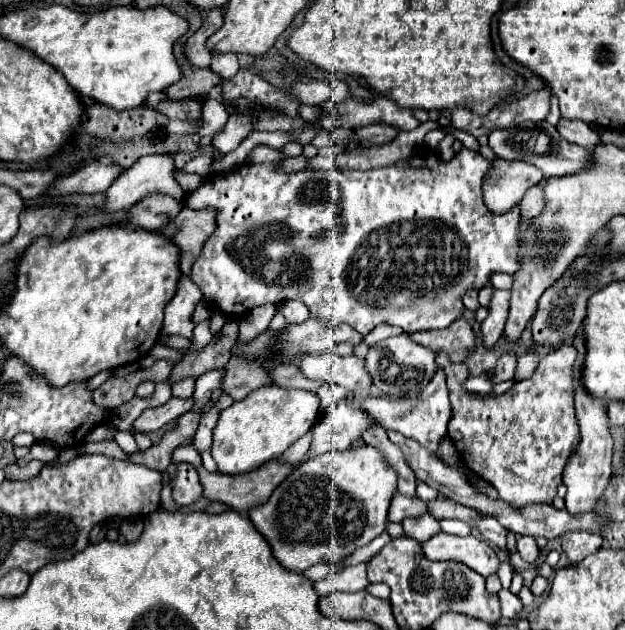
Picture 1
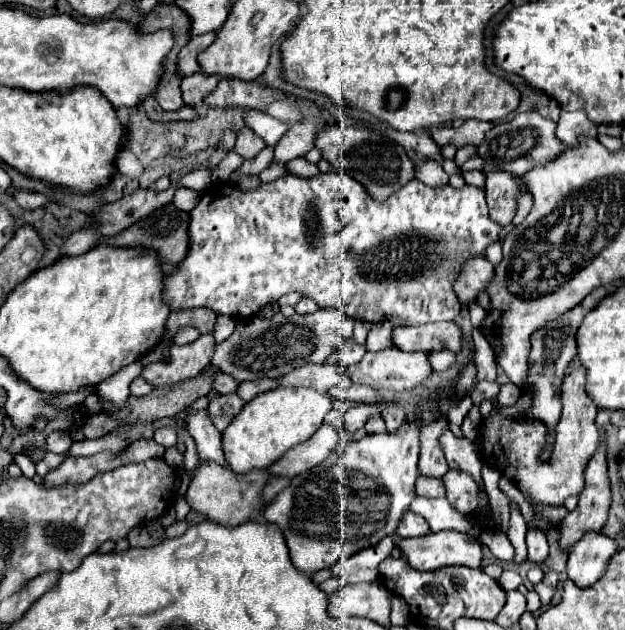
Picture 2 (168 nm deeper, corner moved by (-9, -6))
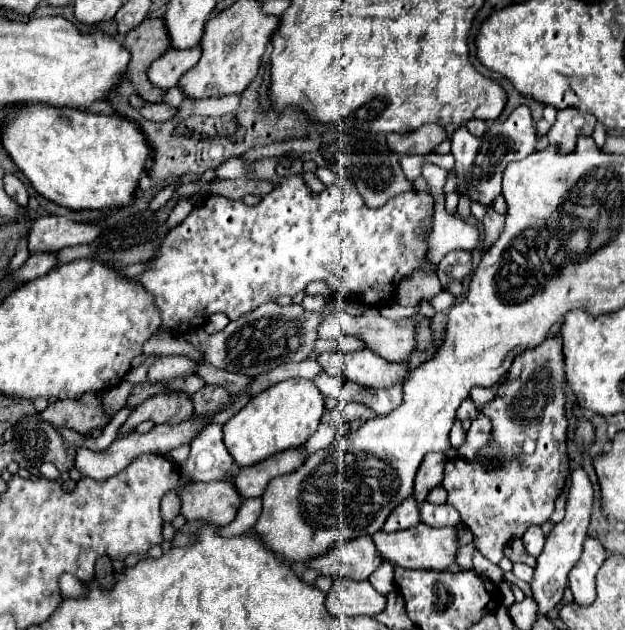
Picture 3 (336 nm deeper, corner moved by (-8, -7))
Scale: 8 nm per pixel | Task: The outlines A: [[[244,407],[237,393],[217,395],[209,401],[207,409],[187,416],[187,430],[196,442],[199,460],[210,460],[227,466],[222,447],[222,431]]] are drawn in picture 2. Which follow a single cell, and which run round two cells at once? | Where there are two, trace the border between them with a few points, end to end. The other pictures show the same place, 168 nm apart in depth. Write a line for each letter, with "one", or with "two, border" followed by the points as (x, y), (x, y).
A: two, border (207, 409), (206, 411), (211, 419), (211, 423), (220, 433)

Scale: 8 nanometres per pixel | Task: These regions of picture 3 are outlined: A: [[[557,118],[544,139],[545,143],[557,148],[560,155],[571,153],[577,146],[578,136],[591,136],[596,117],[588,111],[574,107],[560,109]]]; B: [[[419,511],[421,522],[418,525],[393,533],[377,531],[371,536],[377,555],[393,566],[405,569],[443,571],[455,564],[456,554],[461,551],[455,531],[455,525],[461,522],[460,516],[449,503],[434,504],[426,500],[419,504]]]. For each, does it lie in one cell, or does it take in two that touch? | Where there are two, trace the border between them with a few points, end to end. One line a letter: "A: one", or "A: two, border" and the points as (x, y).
A: one
B: two, border (421, 522), (427, 522), (431, 526), (452, 526), (454, 528)

